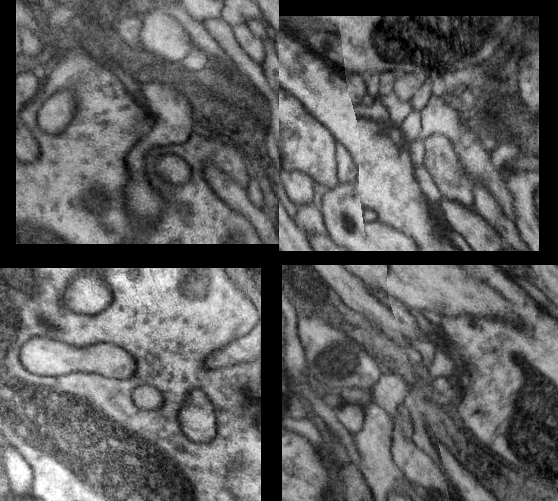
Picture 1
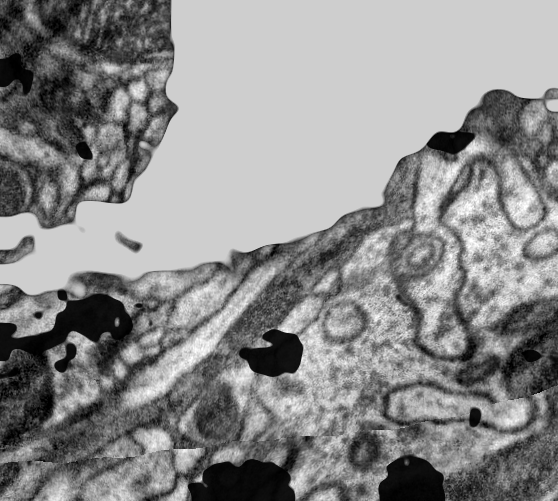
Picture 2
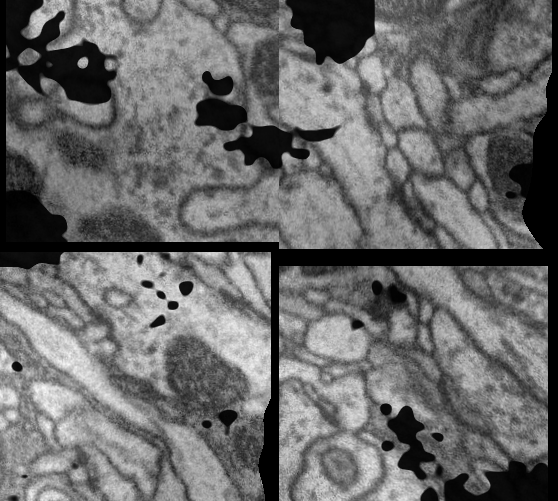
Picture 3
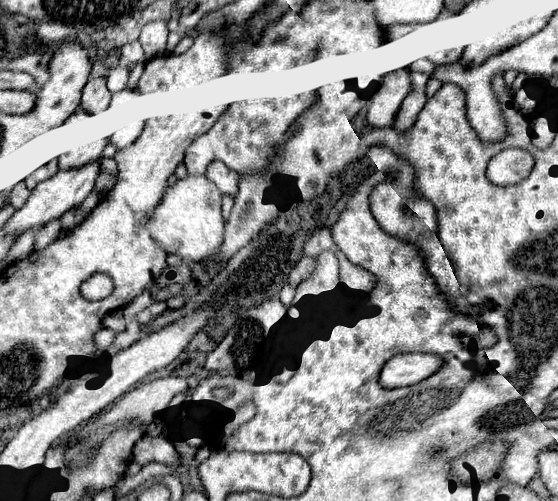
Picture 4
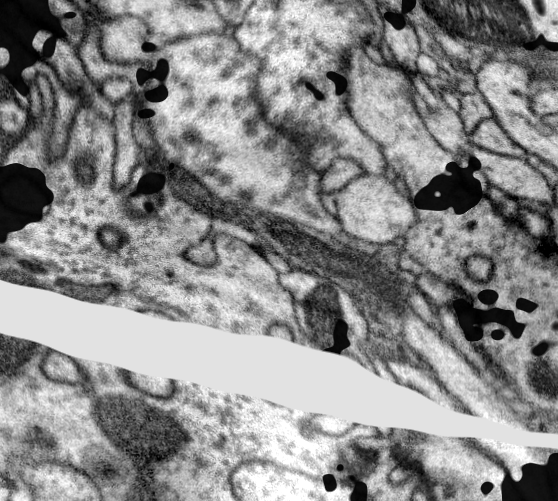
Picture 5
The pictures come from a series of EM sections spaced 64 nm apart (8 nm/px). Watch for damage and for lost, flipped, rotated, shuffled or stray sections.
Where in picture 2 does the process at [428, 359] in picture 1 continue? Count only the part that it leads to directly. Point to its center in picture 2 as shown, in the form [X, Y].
[153, 338]

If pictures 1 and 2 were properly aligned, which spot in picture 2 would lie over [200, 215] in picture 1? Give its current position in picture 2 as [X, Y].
[385, 296]

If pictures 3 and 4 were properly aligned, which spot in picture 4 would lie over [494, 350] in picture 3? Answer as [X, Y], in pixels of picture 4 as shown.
[250, 45]

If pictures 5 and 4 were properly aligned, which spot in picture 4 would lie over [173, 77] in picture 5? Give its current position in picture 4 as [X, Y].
[365, 27]

